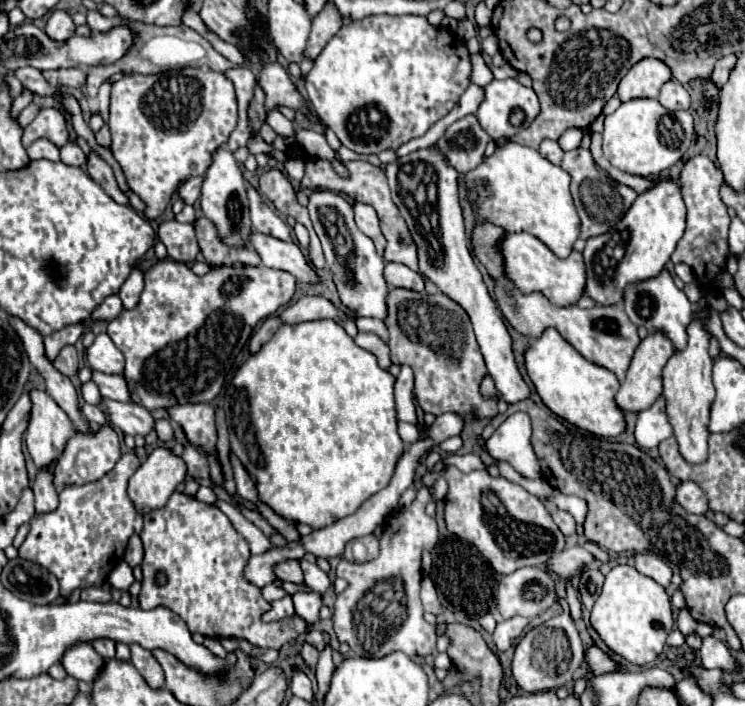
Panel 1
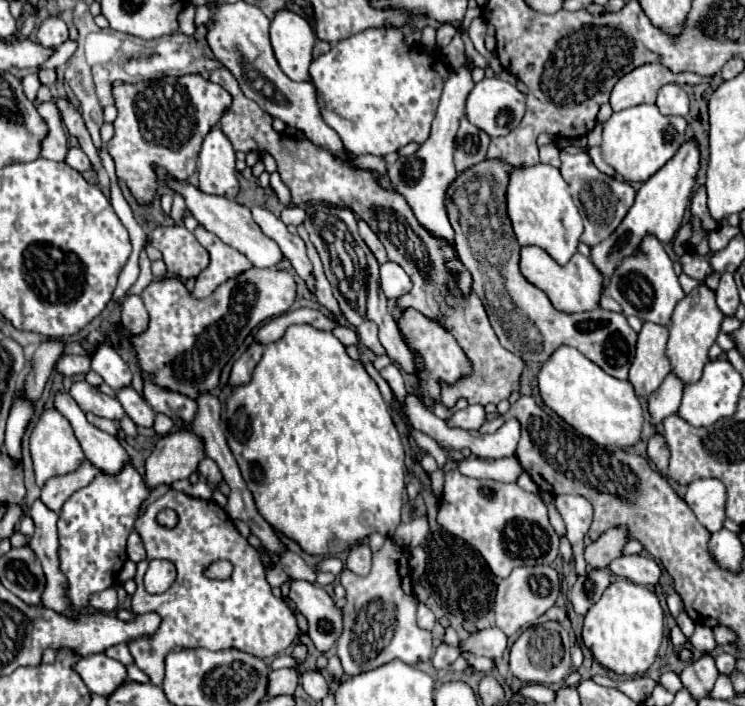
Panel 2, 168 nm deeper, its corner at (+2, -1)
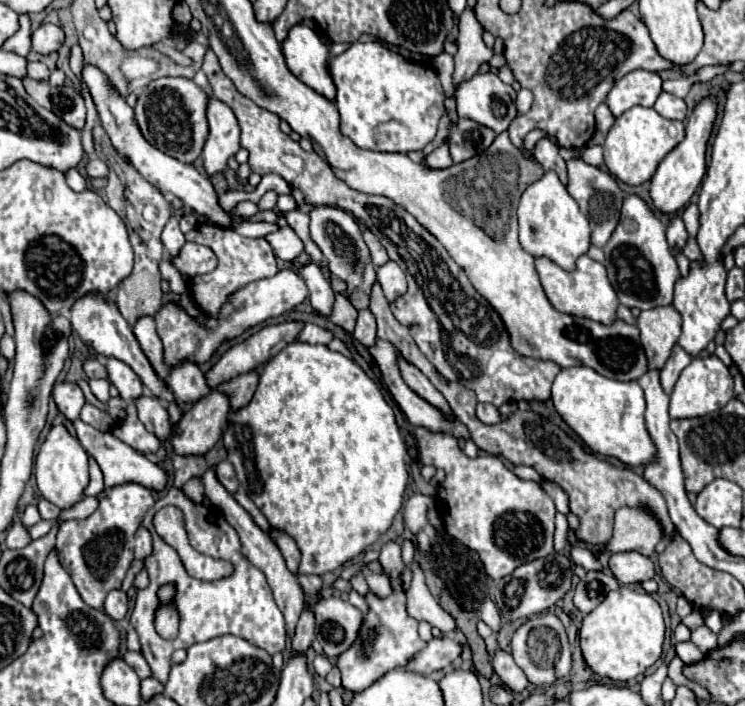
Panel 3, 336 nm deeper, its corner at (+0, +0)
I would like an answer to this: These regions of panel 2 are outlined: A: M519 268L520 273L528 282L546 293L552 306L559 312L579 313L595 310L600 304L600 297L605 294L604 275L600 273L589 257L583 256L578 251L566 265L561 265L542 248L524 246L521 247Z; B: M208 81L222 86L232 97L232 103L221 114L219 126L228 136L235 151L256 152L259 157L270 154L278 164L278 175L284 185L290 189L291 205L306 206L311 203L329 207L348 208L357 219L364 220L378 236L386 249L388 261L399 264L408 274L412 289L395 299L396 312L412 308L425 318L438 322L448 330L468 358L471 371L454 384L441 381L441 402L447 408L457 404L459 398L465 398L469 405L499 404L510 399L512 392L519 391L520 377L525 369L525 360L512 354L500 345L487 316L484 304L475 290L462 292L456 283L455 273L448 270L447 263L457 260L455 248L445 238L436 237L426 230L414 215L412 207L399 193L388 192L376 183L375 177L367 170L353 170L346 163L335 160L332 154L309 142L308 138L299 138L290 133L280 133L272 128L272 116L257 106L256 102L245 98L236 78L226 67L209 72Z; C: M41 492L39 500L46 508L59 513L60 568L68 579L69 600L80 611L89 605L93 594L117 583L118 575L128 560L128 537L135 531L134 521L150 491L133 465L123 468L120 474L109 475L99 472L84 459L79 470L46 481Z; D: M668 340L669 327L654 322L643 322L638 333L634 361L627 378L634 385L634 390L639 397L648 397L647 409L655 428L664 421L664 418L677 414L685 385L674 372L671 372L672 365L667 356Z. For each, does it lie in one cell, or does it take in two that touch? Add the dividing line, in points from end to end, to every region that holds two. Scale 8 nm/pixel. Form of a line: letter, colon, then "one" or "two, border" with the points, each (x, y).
A: one
B: one
C: two, border (99, 473), (86, 485), (80, 487), (61, 506), (59, 513)
D: two, border (670, 371), (657, 388), (649, 394), (649, 397)

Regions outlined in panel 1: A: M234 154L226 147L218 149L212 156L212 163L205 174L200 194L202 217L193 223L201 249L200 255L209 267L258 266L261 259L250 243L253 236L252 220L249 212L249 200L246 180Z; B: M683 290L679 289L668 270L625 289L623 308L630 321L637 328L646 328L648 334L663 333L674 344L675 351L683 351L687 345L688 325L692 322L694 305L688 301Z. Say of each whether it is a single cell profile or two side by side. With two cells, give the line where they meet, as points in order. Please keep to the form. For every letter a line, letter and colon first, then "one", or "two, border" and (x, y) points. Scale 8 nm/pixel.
A: two, border (202, 216), (214, 226), (217, 236), (223, 244), (231, 247), (251, 247)
B: one

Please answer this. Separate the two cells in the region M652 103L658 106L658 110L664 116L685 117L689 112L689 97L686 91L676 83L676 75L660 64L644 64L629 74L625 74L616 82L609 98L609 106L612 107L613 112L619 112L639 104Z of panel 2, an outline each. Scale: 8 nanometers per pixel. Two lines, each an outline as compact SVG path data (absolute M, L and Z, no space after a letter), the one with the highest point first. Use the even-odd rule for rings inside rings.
M644 64L616 82L611 90L609 106L613 112L639 104L652 104L660 89L666 84L676 83L676 75L660 64Z
M677 83L666 84L660 89L655 104L664 116L685 117L689 112L689 97Z

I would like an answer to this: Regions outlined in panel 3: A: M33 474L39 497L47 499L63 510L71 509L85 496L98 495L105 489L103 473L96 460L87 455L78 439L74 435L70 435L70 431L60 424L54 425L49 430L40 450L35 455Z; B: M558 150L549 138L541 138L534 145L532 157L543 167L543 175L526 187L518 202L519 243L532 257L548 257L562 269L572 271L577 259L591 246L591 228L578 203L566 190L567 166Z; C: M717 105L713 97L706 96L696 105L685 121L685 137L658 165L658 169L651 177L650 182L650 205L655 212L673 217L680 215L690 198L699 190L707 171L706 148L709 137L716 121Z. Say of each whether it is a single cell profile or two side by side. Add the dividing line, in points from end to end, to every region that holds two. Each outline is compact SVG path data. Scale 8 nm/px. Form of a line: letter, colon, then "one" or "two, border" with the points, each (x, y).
A: two, border (89, 456), (88, 481), (82, 492), (84, 496)
B: two, border (543, 172), (545, 170), (552, 170), (565, 185)
C: one

